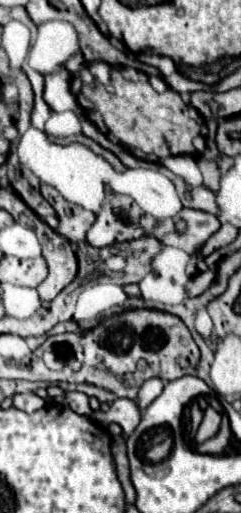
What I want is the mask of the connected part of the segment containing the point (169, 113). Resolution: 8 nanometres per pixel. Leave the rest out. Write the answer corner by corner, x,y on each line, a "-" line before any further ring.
111,70
111,86
113,94
107,94
99,82
95,90
83,90
83,94
97,106
107,130
115,140
157,158
183,154
197,156
193,138
201,136
201,126
197,124
197,120
189,118
187,104
183,102
181,94
177,94
175,90
159,94
147,80
141,82
125,80
121,70

